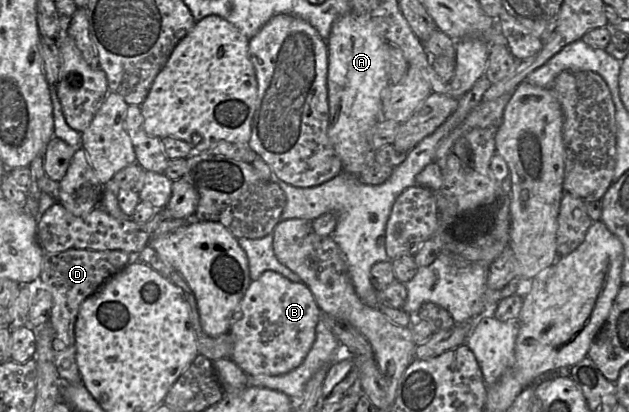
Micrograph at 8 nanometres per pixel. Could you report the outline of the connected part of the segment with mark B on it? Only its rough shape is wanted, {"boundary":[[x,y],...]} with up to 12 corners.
{"boundary":[[251,280],[228,333],[248,376],[298,367],[321,310],[302,282]]}

